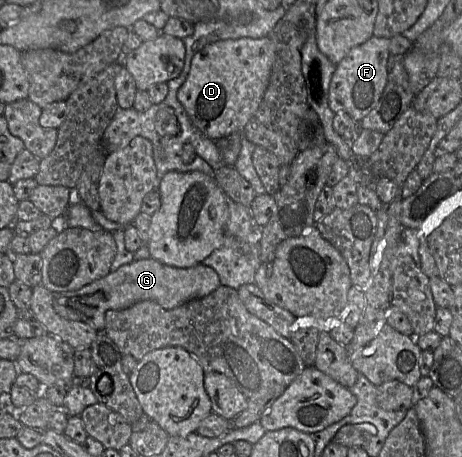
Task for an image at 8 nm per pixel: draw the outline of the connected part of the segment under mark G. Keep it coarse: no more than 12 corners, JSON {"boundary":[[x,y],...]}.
{"boundary":[[132,261],[53,293],[62,318],[97,332],[107,311],[154,301],[166,310],[221,286],[202,264]]}

